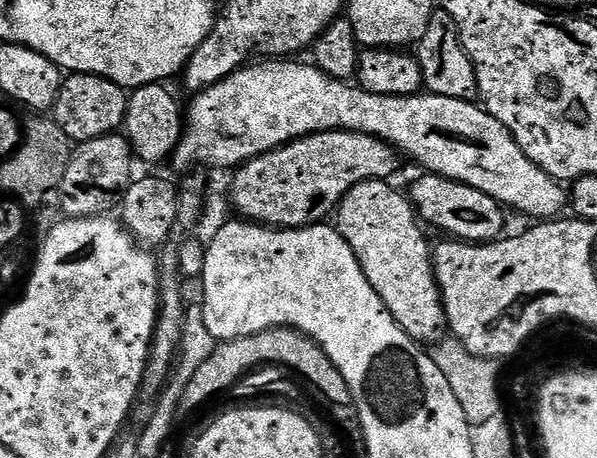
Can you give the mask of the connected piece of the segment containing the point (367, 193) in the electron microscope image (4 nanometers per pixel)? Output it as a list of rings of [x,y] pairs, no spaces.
[[[364,181],[356,185],[340,200],[335,210],[335,228],[341,239],[344,240],[356,262],[360,264],[361,271],[372,290],[376,292],[376,298],[381,305],[392,316],[392,320],[399,325],[400,329],[413,342],[432,341],[435,342],[441,336],[440,328],[446,325],[444,316],[444,303],[440,295],[440,289],[436,286],[436,274],[434,272],[434,261],[430,256],[430,245],[424,238],[424,233],[419,229],[417,216],[409,205],[407,198],[395,193],[388,181]]]

